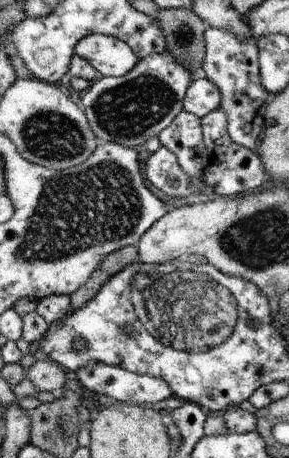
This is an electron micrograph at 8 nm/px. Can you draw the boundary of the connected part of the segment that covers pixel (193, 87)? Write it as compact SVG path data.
M201 74L192 81L184 97L184 112L195 114L203 120L203 116L217 109L220 102L221 94L217 86Z

